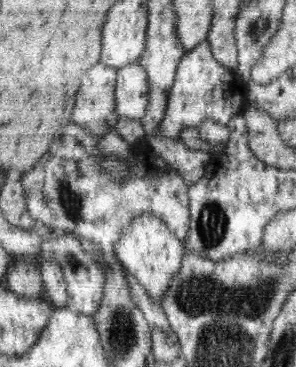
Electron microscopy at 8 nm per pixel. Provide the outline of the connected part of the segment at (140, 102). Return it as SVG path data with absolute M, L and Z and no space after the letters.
M139 63L120 67L116 71L116 112L124 118L140 120L148 104L148 79Z

